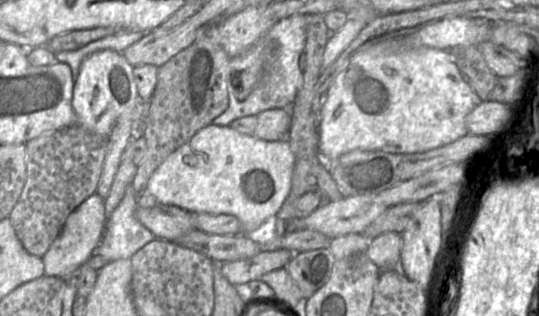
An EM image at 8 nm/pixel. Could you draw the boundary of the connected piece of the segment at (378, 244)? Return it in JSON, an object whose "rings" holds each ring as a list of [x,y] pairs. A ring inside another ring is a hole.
{"rings":[[[387,232],[372,239],[365,254],[380,270],[384,270],[398,268],[400,251],[400,233]]]}

